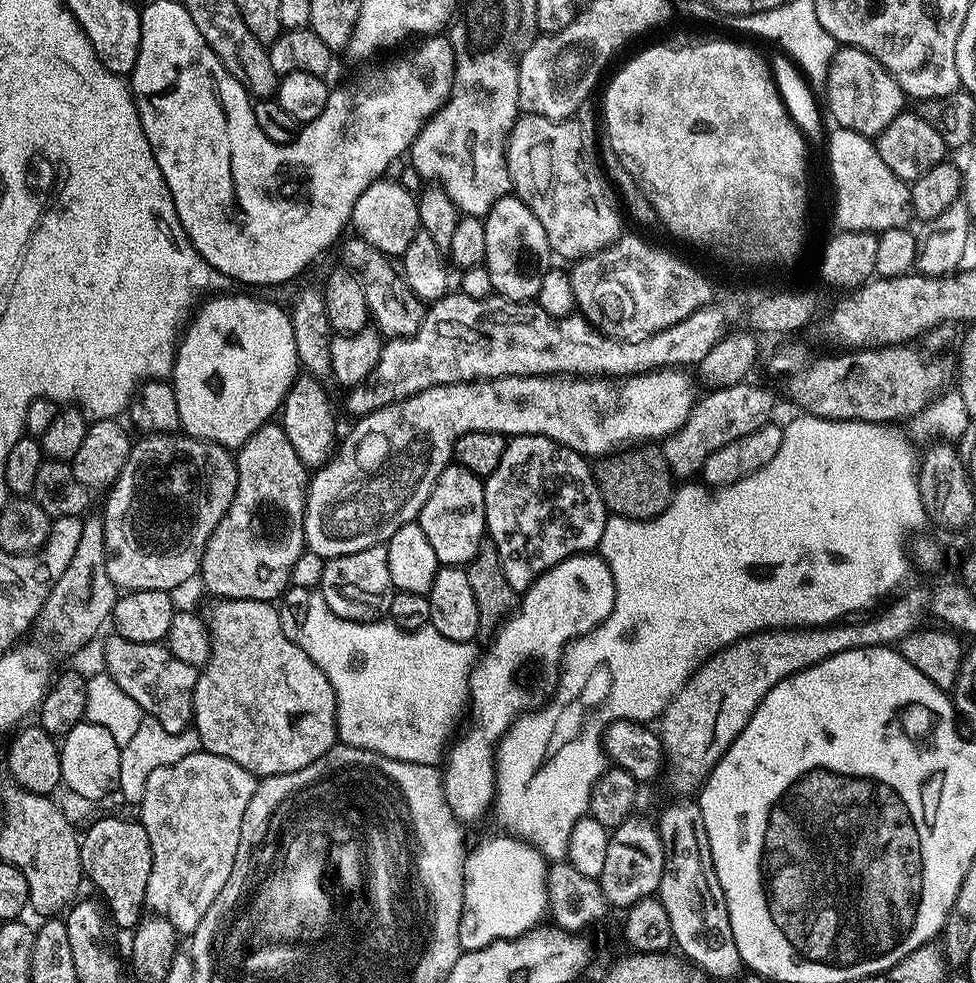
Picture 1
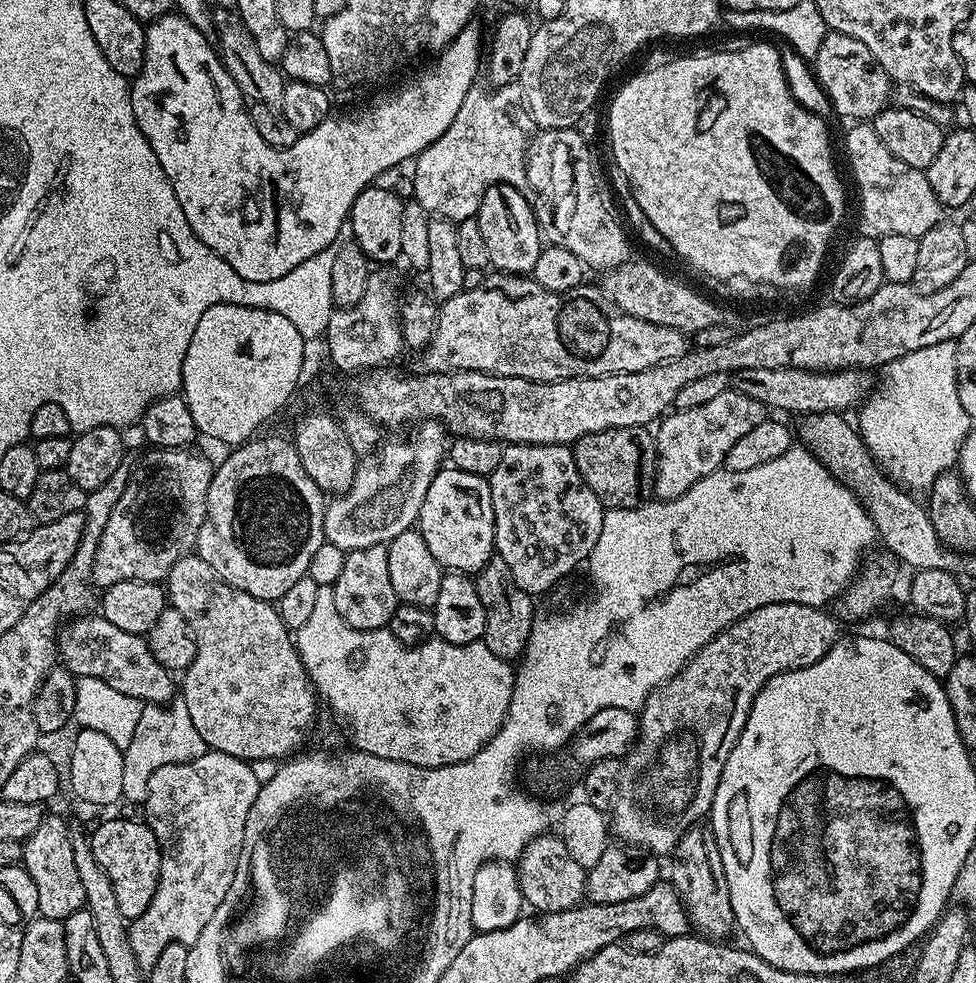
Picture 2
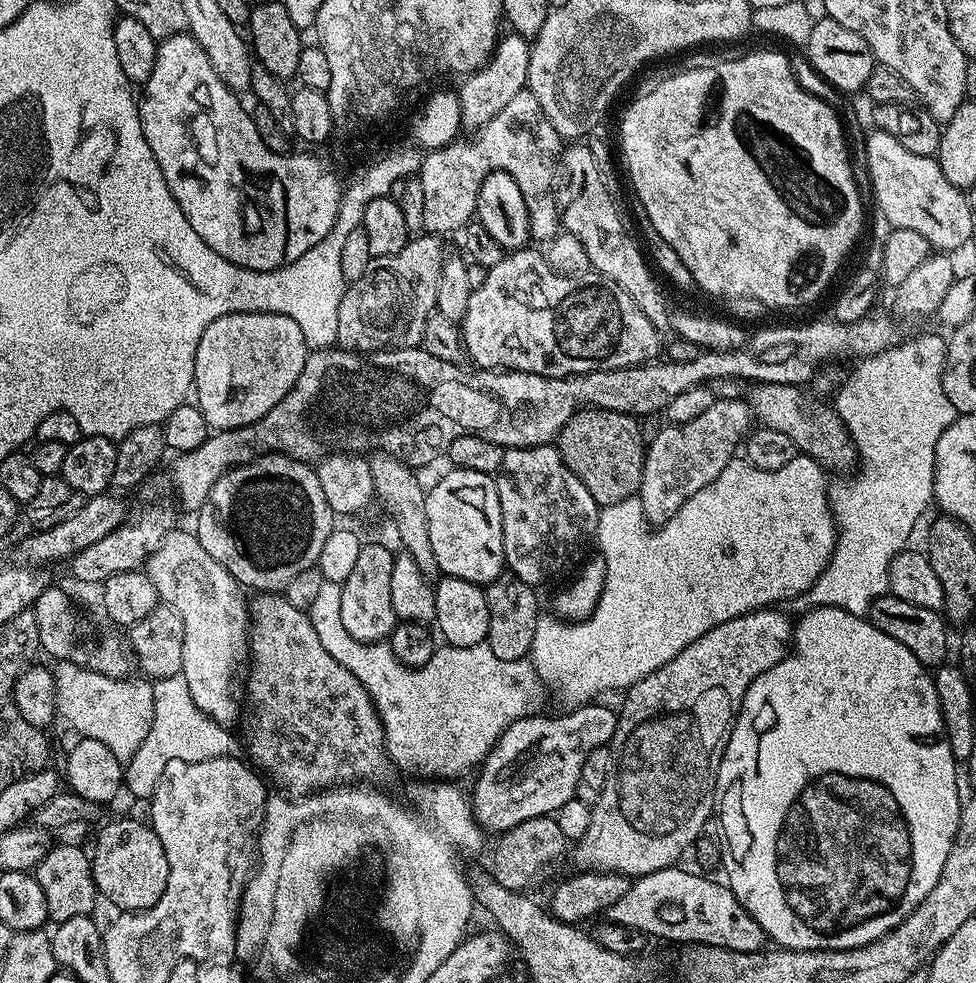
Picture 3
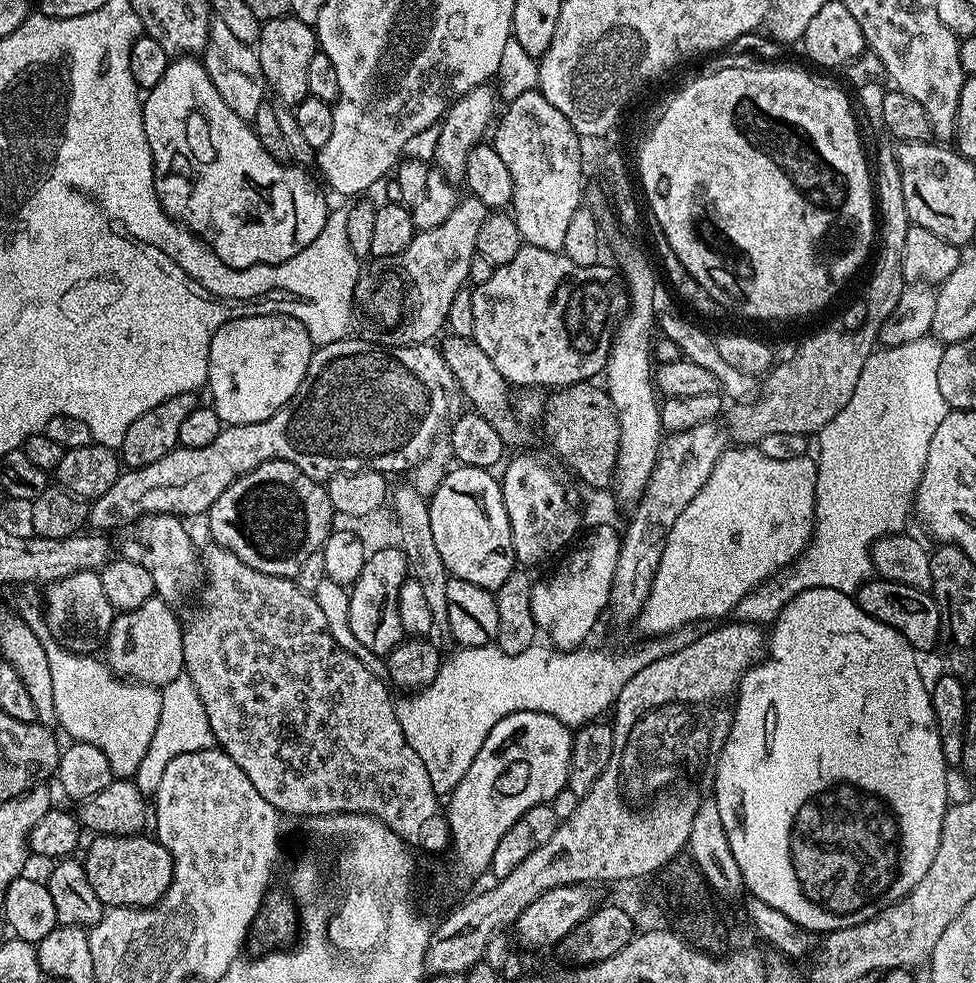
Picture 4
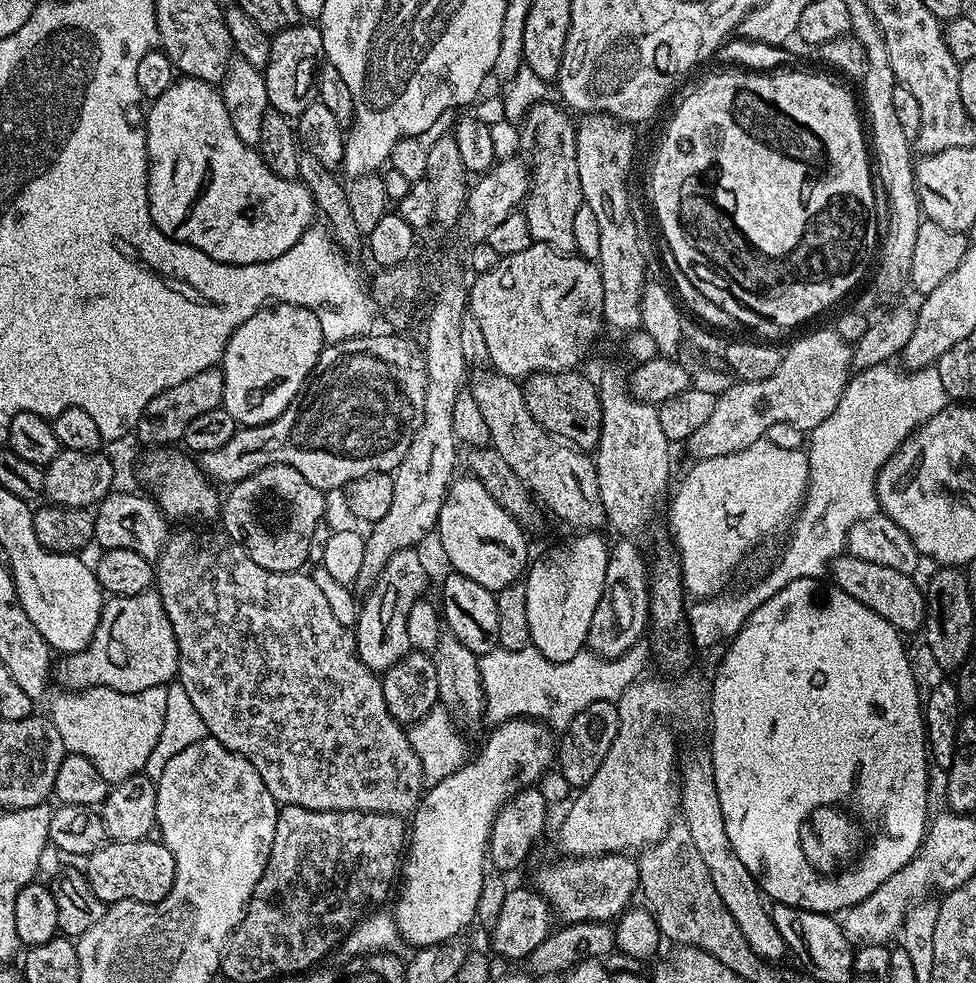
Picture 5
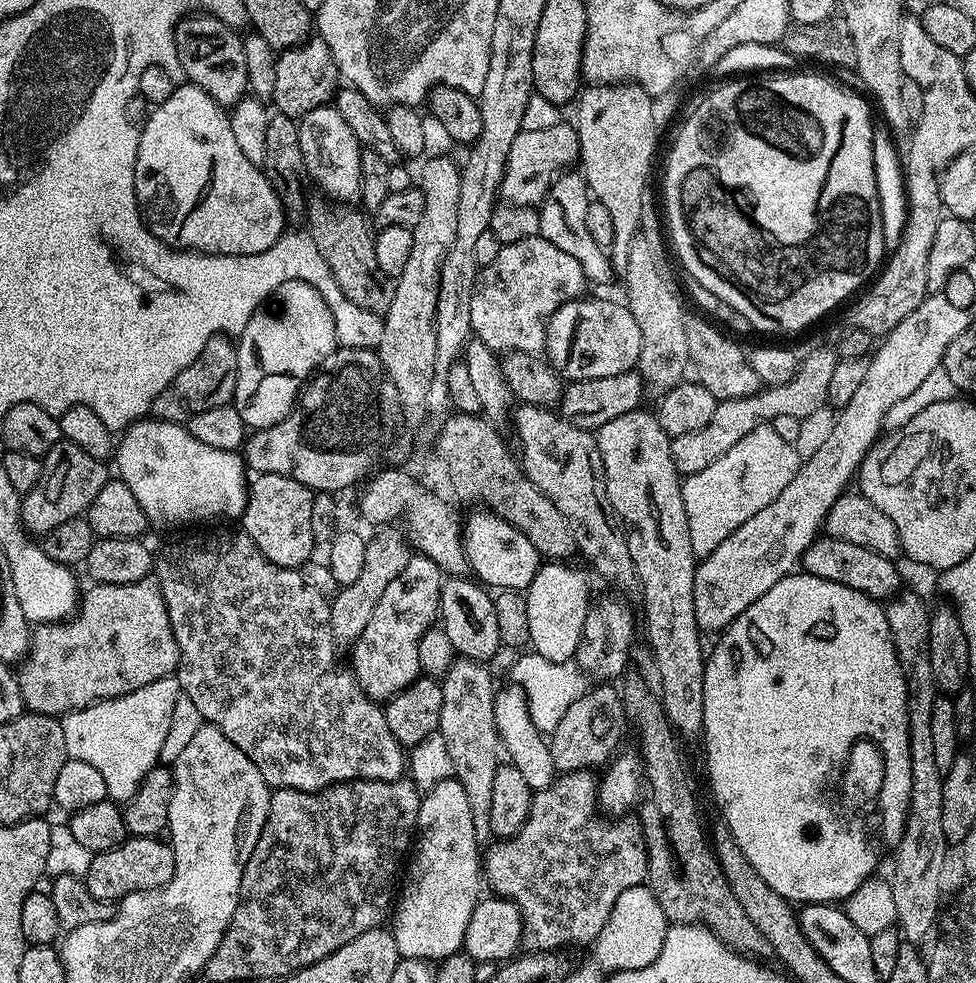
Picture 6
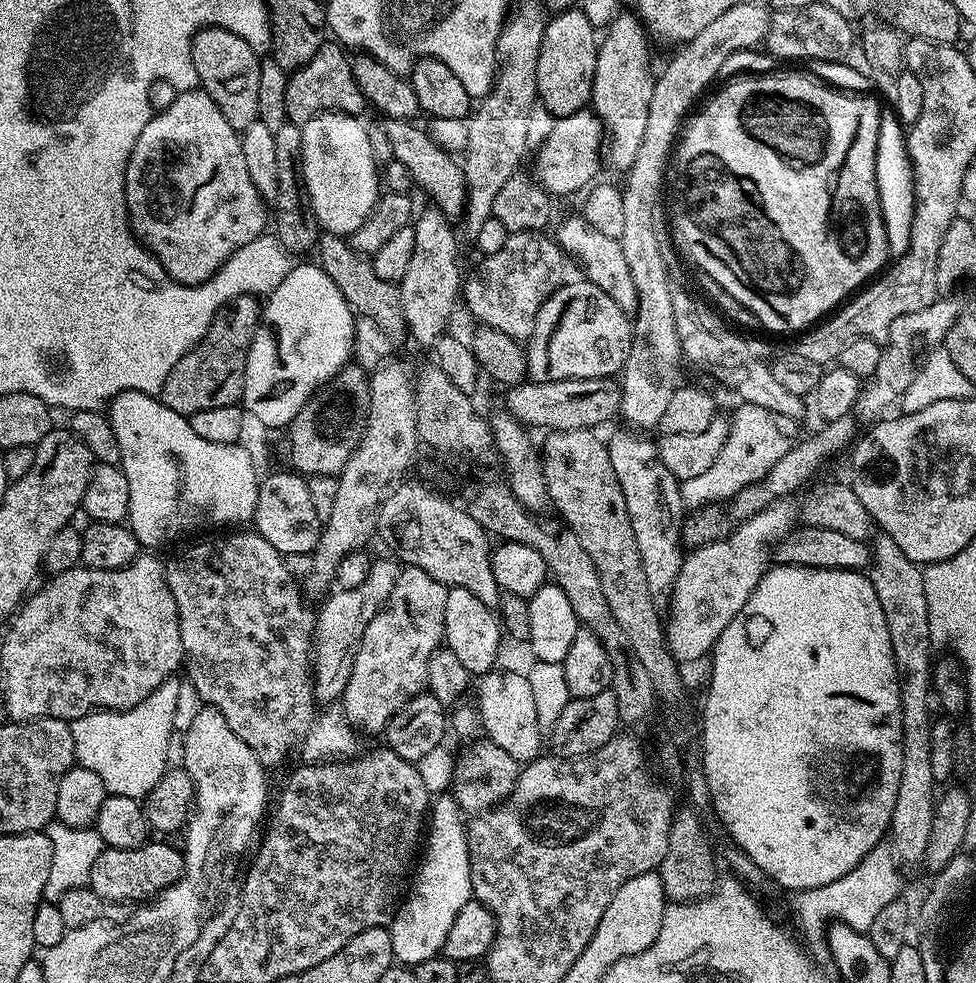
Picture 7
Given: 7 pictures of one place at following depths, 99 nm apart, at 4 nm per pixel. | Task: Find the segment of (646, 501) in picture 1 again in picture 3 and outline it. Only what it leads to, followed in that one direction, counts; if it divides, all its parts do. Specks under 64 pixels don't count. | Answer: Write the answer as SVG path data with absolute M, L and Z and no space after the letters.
M582 408L575 412L562 426L562 430L556 435L554 446L560 452L564 465L569 468L590 490L594 502L601 506L622 502L626 498L637 495L642 482L642 466L644 465L644 453L646 451L646 435L640 429L641 421L637 417L628 415L627 412L615 412L604 408Z

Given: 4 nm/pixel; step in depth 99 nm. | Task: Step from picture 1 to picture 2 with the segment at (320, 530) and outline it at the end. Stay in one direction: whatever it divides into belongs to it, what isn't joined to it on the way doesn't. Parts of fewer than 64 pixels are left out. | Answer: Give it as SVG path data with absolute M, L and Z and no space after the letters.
M424 432L413 440L385 439L371 455L363 457L356 465L352 485L327 501L325 541L350 553L366 546L388 545L398 534L409 531L420 519L426 490L446 456L445 433L441 432Z

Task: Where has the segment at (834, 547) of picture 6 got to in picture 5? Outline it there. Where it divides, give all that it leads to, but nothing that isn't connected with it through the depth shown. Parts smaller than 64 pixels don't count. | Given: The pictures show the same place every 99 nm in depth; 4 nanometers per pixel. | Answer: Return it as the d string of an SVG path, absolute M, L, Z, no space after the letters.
M847 554L832 561L830 565L831 583L835 587L846 590L850 598L858 598L862 606L870 606L874 614L886 618L896 627L897 632L909 634L919 633L924 627L925 593L915 584L912 576L902 574L898 570L890 570L890 566L878 566L874 562L866 562L866 558L854 558Z

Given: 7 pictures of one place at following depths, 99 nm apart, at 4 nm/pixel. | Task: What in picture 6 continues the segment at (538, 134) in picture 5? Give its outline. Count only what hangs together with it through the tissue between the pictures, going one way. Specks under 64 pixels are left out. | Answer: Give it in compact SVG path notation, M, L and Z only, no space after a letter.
M568 170L556 177L552 181L552 185L548 188L546 198L538 206L540 214L540 235L546 238L546 242L550 242L554 246L558 246L558 250L570 254L570 258L578 261L578 266L582 266L585 281L596 284L604 284L614 275L612 266L612 257L606 251L605 245L594 242L594 238L590 238L590 230L586 230L586 210L590 203L590 193L588 184L584 181L583 175L576 170Z

